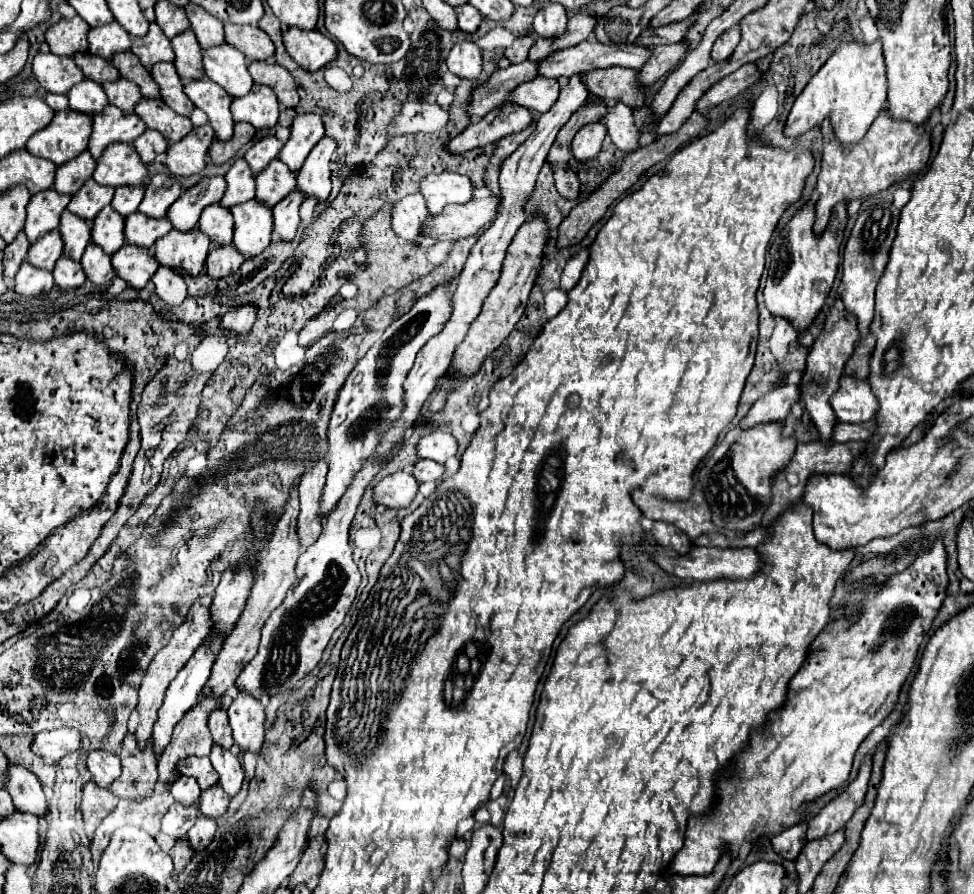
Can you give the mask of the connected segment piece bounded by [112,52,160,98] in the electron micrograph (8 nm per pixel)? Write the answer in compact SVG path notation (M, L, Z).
M122 52L120 56L116 56L116 60L112 60L112 64L118 68L122 78L132 80L140 86L144 98L160 98L160 86L154 84L150 72L140 64L136 56L132 56L132 52Z

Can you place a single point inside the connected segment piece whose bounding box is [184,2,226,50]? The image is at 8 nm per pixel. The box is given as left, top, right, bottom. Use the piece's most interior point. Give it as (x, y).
(208, 30)

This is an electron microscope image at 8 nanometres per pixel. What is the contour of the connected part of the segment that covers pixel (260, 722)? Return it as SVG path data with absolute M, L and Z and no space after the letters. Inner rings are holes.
M238 692L232 706L228 708L228 716L238 750L260 754L264 744L264 722L266 722L262 704L256 698L246 696L246 692Z

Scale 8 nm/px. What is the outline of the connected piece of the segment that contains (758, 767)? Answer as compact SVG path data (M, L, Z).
M936 536L928 546L918 542L914 546L902 544L900 548L886 554L886 558L896 558L904 552L914 556L914 562L904 572L886 576L882 582L874 580L856 586L850 592L854 598L860 596L860 600L852 604L852 610L858 614L856 620L850 620L850 604L846 604L844 614L828 624L824 632L820 632L820 636L812 642L806 662L790 680L790 704L772 716L772 734L768 732L768 736L752 736L752 748L740 756L740 768L736 768L732 784L724 784L724 788L720 788L720 804L706 816L692 818L688 822L684 848L672 860L676 874L710 874L722 854L720 846L724 842L730 846L732 858L736 858L748 834L752 834L752 840L756 842L760 836L776 834L776 828L780 826L792 826L794 822L800 822L800 806L806 800L814 800L828 790L840 788L848 780L858 746L894 710L900 690L916 664L918 648L924 636L930 632L934 618L946 598L948 554L942 544L942 536Z

